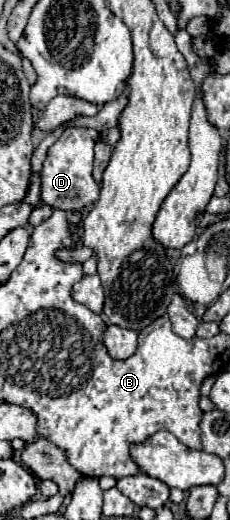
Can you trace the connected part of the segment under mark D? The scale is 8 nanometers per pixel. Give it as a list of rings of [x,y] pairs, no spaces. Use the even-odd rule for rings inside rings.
[[[69,128],[63,130],[59,140],[47,150],[47,158],[41,170],[41,200],[53,208],[67,212],[87,210],[99,198],[99,186],[91,176],[93,168],[93,146],[99,140],[99,132],[91,128]]]

